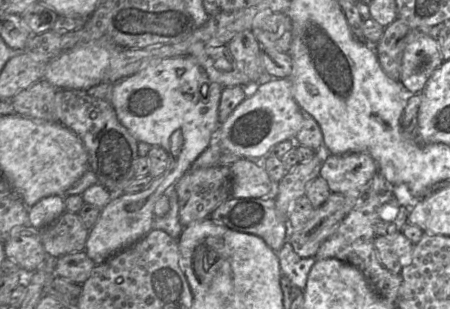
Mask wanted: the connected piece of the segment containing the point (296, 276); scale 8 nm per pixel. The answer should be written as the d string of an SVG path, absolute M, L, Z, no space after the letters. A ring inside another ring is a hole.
M288 240L276 253L279 259L281 277L288 277L294 287L303 291L307 284L309 272L317 260L314 257L302 258L297 255Z

